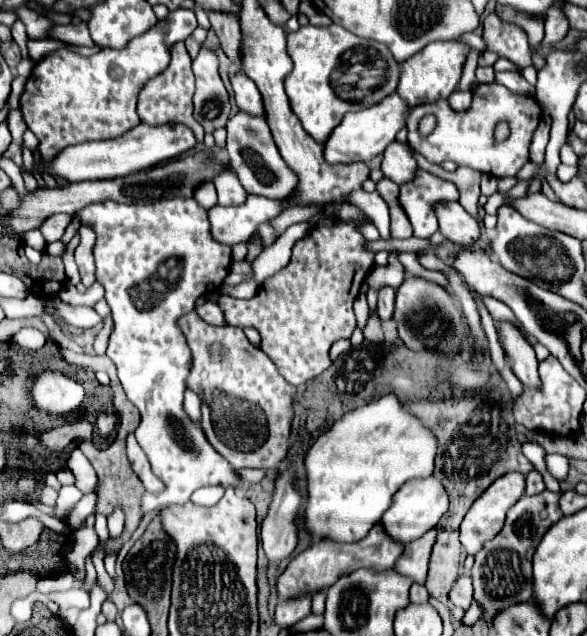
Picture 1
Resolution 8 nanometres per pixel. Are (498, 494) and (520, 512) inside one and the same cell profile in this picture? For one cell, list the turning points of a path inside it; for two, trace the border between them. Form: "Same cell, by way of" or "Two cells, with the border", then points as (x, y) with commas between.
Two cells, with the border (474, 556), (483, 548), (483, 545), (488, 540), (493, 539), (501, 531), (506, 521), (507, 511), (524, 494)

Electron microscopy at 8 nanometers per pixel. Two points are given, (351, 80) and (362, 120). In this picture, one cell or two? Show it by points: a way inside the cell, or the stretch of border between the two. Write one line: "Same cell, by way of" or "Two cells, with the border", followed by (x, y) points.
Two cells, with the border (328, 139), (333, 129), (339, 125), (348, 112), (357, 112), (367, 109), (367, 107), (372, 107), (380, 103), (385, 97), (391, 96), (396, 92)

